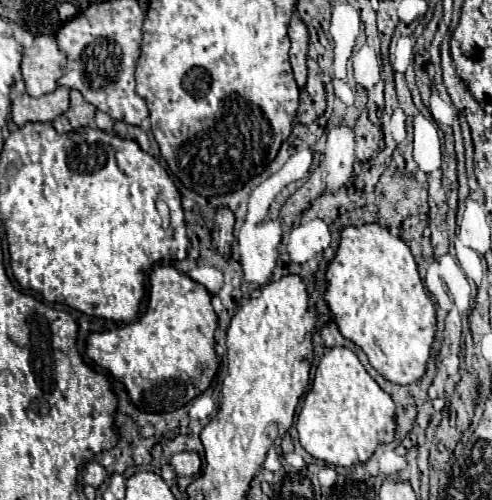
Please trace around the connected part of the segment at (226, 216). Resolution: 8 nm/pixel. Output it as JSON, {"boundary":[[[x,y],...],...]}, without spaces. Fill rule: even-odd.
{"boundary":[[[227,207],[217,209],[215,225],[213,225],[213,243],[223,257],[231,257],[231,243],[233,243],[233,225],[235,217]]]}

